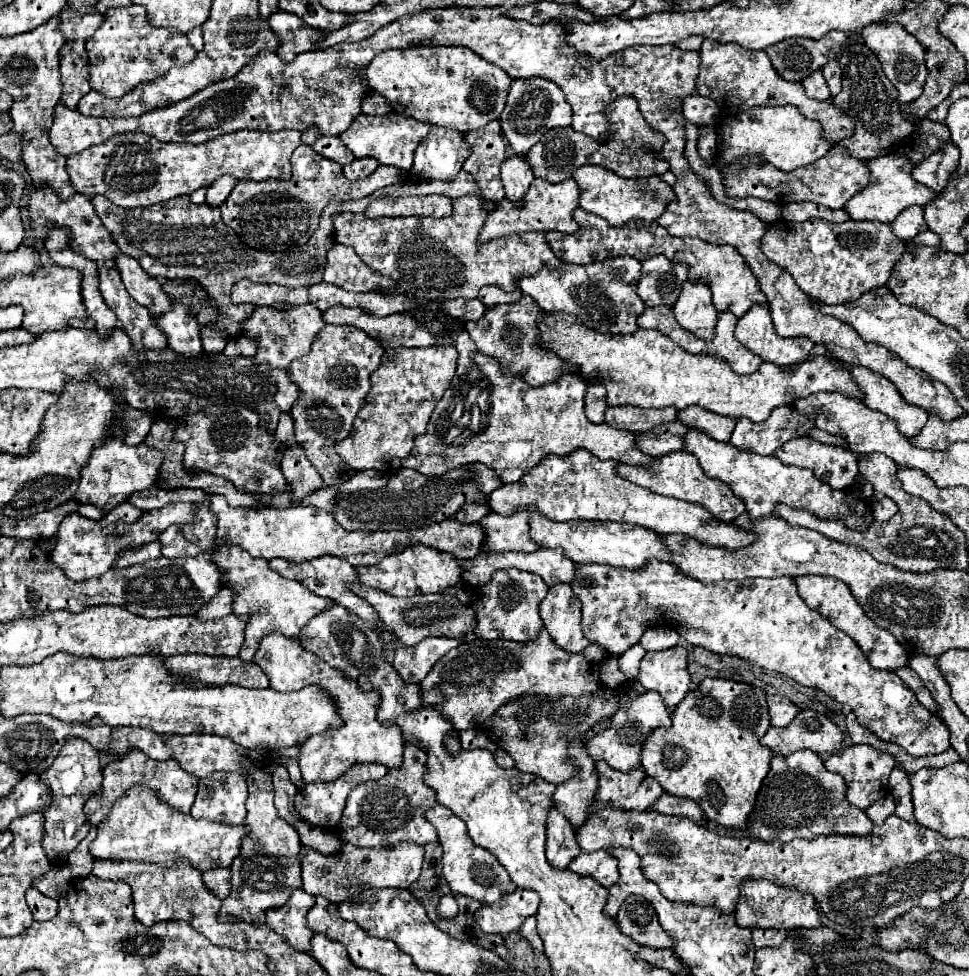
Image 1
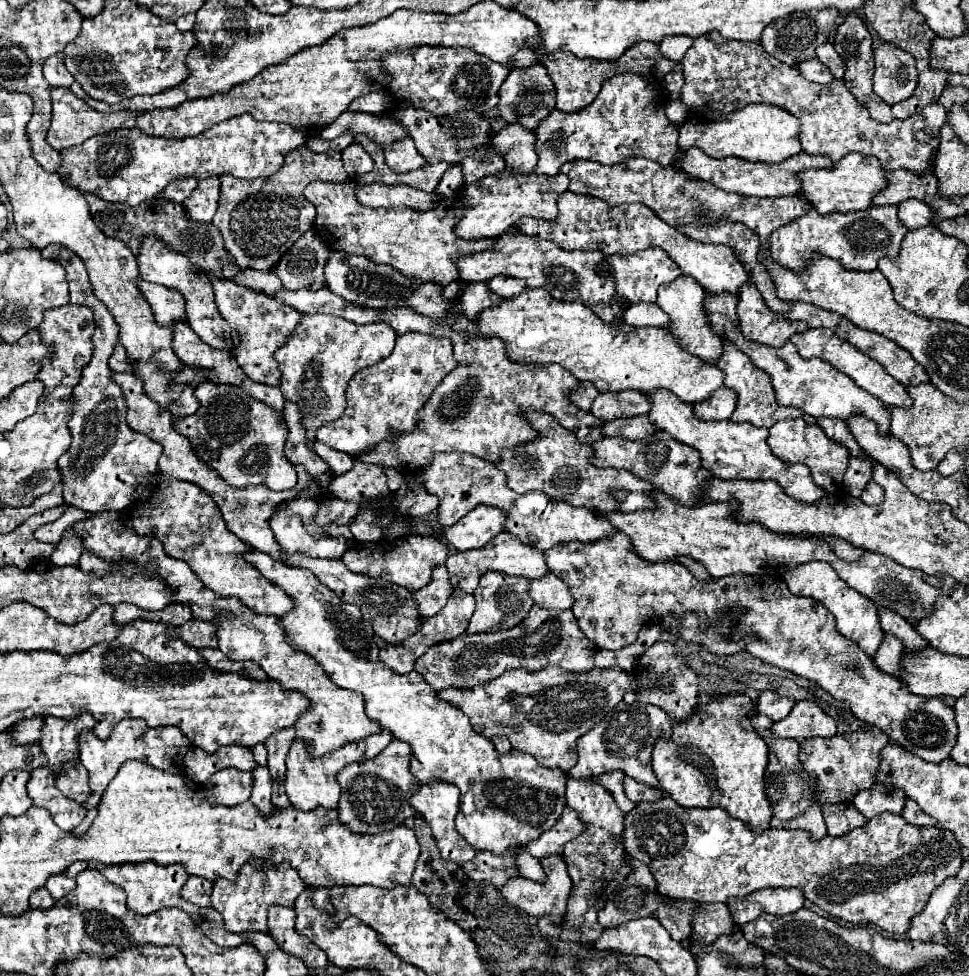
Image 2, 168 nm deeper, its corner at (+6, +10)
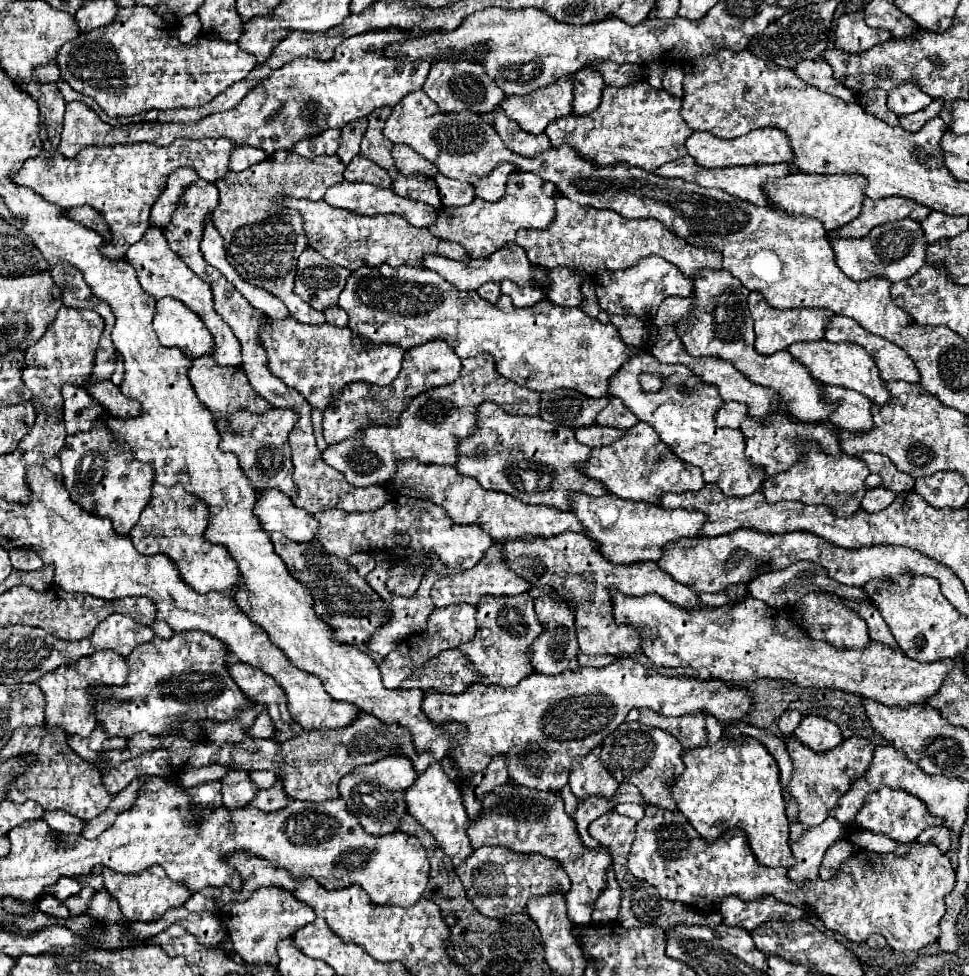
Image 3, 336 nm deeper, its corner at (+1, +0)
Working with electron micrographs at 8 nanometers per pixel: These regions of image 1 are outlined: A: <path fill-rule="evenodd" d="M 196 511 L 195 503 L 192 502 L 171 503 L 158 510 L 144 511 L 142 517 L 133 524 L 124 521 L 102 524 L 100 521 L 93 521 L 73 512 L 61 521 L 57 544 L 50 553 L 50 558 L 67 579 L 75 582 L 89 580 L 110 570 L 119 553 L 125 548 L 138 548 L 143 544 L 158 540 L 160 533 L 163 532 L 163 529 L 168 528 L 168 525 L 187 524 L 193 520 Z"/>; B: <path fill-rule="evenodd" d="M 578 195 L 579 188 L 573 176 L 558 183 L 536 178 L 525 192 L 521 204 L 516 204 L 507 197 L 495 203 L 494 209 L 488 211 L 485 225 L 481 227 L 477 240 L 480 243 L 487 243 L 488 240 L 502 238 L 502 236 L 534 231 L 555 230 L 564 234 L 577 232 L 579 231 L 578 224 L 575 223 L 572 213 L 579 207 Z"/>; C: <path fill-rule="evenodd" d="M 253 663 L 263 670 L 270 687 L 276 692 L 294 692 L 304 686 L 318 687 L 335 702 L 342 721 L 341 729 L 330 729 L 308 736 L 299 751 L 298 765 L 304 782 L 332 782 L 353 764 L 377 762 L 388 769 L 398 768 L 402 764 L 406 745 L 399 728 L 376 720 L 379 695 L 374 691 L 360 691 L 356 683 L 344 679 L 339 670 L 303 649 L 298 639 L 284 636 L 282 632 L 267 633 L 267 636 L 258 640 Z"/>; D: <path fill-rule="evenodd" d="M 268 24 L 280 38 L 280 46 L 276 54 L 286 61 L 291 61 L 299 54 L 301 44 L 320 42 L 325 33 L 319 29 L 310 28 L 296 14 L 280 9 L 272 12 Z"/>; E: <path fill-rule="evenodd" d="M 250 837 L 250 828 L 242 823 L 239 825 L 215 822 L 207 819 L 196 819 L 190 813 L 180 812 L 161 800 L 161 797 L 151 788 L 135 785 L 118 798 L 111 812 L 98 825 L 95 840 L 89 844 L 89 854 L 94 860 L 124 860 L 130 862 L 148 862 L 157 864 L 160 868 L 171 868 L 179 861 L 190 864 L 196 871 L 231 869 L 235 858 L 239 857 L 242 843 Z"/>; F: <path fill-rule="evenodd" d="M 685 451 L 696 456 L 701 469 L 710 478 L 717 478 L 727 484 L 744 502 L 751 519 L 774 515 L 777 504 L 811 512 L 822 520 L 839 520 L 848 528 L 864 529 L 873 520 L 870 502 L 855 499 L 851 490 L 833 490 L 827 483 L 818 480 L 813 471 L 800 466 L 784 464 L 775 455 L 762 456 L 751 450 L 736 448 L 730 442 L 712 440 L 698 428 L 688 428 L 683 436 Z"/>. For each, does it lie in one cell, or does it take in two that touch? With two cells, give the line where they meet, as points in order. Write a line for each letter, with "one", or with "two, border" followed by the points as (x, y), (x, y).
A: one
B: one
C: one
D: one
E: one
F: one

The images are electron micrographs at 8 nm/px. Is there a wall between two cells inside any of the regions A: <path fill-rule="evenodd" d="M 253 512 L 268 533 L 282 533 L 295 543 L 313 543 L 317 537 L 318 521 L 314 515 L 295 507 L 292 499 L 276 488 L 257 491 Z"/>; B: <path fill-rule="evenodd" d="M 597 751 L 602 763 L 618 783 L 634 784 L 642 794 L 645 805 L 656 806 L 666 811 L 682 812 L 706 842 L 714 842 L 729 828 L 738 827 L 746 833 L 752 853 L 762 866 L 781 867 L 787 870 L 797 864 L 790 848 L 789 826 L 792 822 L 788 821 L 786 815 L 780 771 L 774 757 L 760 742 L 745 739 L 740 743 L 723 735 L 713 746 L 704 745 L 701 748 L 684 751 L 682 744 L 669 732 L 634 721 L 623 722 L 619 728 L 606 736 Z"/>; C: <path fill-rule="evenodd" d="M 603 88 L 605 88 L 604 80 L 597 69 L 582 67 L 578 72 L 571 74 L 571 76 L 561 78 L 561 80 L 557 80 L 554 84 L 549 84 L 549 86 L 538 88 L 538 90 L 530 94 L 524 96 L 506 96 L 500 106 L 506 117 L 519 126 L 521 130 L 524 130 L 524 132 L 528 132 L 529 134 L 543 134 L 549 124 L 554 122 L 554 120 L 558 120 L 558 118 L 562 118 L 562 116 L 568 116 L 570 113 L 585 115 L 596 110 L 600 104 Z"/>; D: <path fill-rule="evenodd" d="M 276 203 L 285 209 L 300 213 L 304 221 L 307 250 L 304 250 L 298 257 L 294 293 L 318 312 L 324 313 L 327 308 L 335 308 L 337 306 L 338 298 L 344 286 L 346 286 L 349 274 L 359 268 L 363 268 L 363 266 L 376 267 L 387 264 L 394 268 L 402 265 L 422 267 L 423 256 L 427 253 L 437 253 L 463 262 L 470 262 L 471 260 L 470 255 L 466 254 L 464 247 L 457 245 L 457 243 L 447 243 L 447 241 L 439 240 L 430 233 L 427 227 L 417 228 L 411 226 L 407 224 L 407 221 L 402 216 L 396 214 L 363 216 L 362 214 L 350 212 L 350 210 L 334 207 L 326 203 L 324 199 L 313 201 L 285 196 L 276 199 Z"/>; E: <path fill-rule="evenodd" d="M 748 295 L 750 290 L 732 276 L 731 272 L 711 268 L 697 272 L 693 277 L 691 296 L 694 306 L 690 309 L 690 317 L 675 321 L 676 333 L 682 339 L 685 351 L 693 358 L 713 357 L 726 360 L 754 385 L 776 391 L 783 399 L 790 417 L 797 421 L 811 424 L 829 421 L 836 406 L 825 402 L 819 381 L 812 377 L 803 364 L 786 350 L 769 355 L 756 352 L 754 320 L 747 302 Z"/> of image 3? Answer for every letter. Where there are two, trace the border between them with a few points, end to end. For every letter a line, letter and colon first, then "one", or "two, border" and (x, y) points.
A: one
B: two, border (684, 751), (681, 758), (684, 765), (683, 771), (674, 781), (670, 790), (677, 810)
C: two, border (570, 76), (573, 82), (572, 95), (574, 97), (571, 103), (571, 112)
D: two, border (307, 248), (310, 247), (318, 251), (334, 264), (343, 266), (351, 271)
E: one

